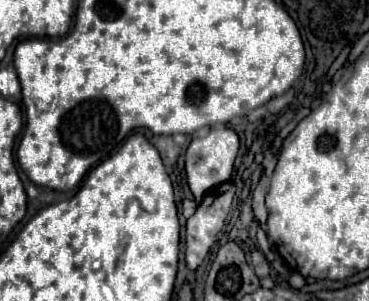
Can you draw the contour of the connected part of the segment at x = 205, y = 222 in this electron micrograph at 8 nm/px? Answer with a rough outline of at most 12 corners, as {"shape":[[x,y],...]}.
{"shape":[[224,182],[204,194],[186,222],[186,264],[210,252],[234,198]]}

